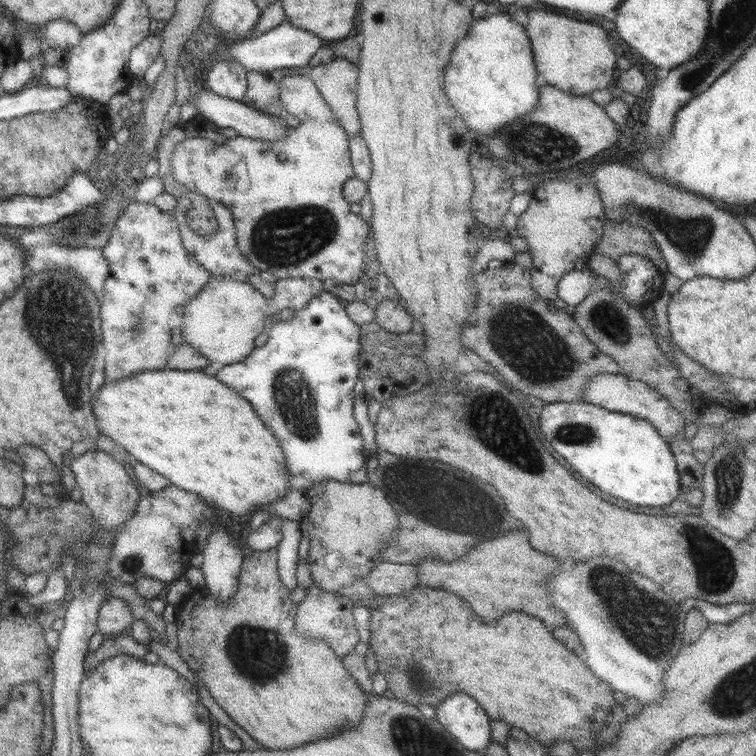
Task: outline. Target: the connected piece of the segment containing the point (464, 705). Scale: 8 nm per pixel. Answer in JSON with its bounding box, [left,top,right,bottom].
[436,694,492,753]

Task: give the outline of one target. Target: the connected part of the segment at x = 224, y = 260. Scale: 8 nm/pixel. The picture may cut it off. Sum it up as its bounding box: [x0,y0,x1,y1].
[172,197,261,282]

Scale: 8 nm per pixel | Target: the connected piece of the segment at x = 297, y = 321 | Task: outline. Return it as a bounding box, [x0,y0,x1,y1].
[214,291,369,490]

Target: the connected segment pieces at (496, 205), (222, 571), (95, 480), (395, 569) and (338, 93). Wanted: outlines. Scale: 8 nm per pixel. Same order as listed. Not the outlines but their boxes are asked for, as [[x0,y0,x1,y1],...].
[[468,152,514,231],[202,528,243,603],[70,450,140,542],[365,560,419,596],[301,58,360,138]]

